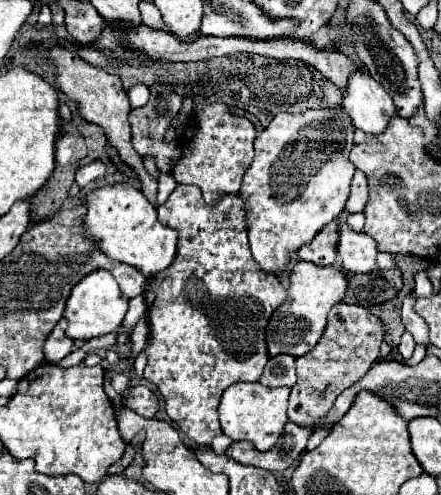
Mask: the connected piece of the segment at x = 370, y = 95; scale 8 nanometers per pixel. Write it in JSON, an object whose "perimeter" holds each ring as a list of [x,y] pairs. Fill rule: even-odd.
{"perimeter":[[[363,71],[353,73],[343,99],[343,109],[349,113],[357,129],[371,135],[381,135],[389,121],[399,115],[387,91]]]}

